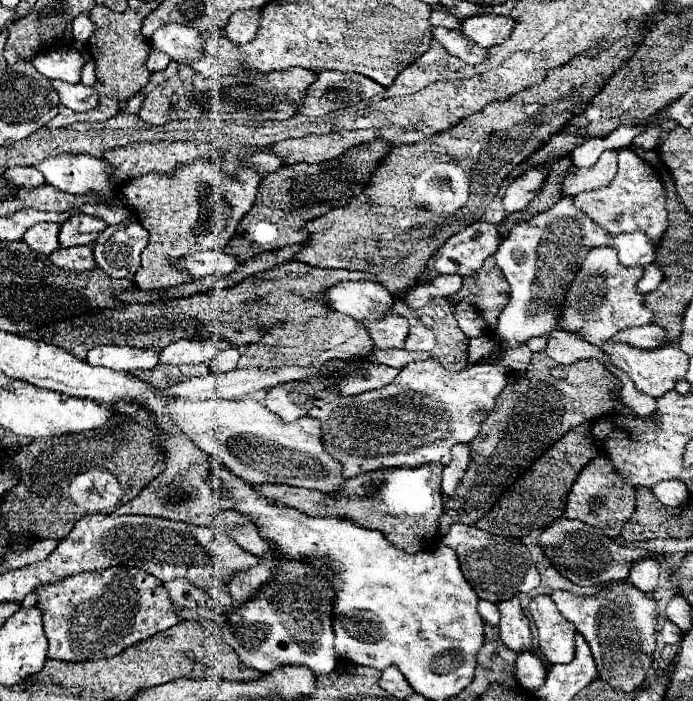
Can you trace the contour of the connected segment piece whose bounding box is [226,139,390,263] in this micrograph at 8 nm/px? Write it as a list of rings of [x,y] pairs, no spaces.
[[[374,139],[370,143],[348,149],[332,161],[322,161],[320,165],[296,163],[292,167],[284,167],[264,175],[252,209],[240,219],[236,229],[236,233],[244,233],[244,245],[226,245],[226,253],[244,263],[264,251],[276,251],[286,245],[304,243],[300,225],[304,225],[304,221],[310,221],[312,217],[318,217],[318,201],[320,209],[332,209],[332,205],[348,201],[352,193],[360,193],[360,185],[364,185],[366,177],[370,177],[378,161],[388,155],[388,151],[390,149],[388,145],[384,145],[384,141]]]

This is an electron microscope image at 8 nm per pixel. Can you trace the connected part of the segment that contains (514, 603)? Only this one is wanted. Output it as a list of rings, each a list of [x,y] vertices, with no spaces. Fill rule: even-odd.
[[[514,597],[510,601],[502,601],[498,605],[498,609],[502,615],[498,629],[500,629],[500,639],[504,641],[504,645],[518,653],[532,651],[534,645],[532,645],[530,625],[528,625],[528,619],[518,603],[518,597]]]

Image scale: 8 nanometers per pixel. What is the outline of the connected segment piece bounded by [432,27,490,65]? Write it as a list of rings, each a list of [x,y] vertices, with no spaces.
[[[432,27],[432,37],[438,39],[440,45],[450,55],[454,55],[456,59],[460,59],[466,65],[480,65],[490,57],[488,49],[478,47],[468,37],[464,37],[460,31],[450,31],[444,27]]]

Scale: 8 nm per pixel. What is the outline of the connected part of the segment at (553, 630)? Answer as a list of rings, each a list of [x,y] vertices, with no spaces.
[[[536,595],[530,601],[530,615],[538,629],[538,647],[546,659],[556,663],[570,663],[574,657],[576,627],[562,617],[548,595]]]

